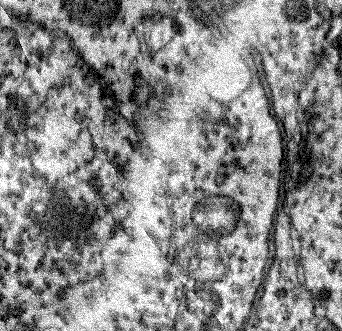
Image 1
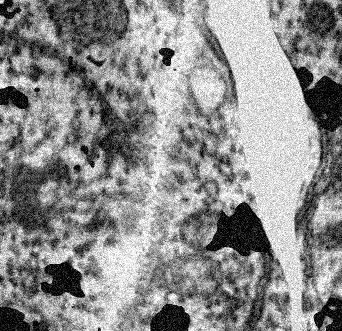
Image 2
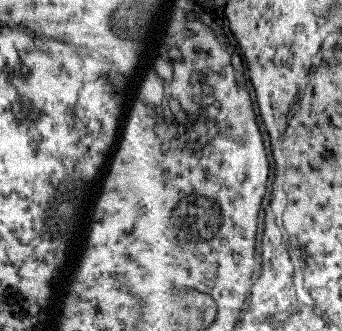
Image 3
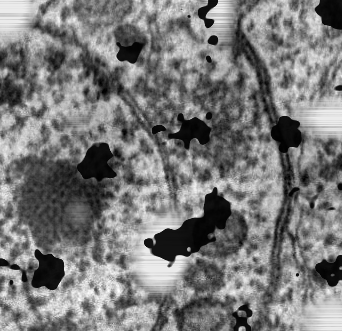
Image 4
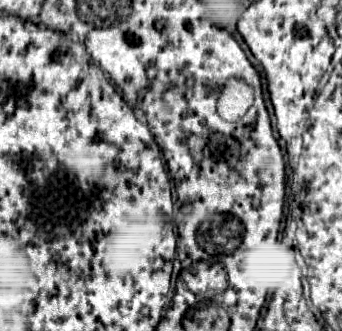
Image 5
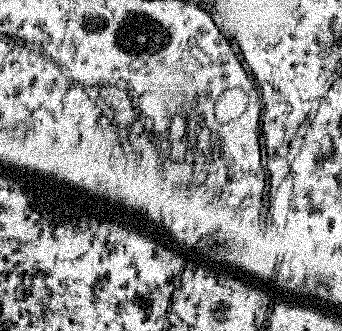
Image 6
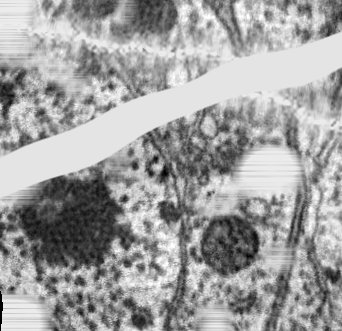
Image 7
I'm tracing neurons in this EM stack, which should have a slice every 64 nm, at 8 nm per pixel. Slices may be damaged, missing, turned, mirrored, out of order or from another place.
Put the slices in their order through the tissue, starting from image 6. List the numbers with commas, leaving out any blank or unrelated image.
6, 7, 3, 4, 5, 1, 2

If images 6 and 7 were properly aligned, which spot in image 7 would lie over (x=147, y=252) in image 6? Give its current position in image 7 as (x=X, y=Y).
(x=138, y=282)

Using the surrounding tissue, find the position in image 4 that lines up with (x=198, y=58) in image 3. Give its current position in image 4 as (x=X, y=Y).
(x=219, y=72)

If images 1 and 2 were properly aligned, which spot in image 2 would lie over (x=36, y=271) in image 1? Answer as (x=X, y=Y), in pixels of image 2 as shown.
(x=2, y=266)

